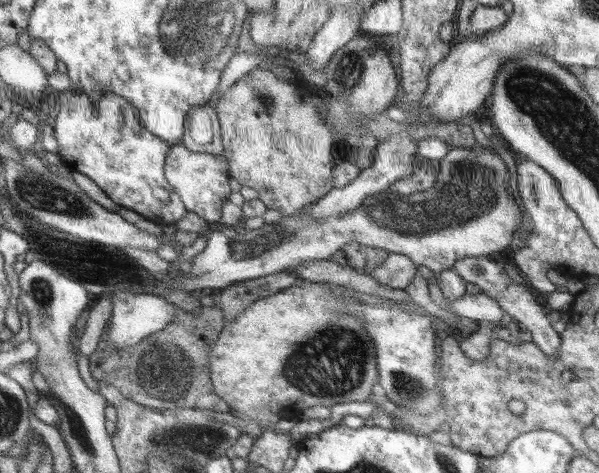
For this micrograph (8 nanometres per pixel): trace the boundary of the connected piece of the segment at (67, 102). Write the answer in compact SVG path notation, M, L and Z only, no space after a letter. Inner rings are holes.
M67 90L62 91L59 102L57 109L60 112L55 118L53 129L59 143L59 156L71 172L81 172L93 180L95 185L107 194L114 208L125 207L161 226L176 223L187 214L184 202L168 183L164 170L171 145L158 138L140 122L137 107L113 92L103 92L99 103L93 103L91 97L83 91L73 93ZM164 189L169 193L168 201L160 199Z

